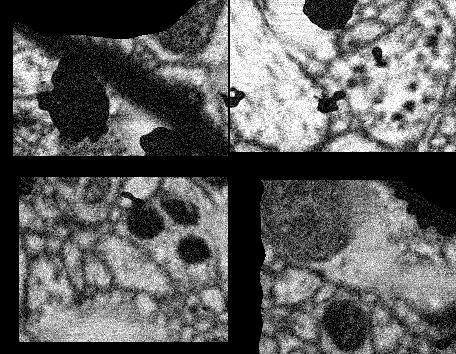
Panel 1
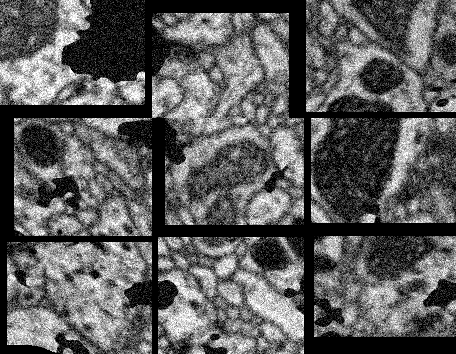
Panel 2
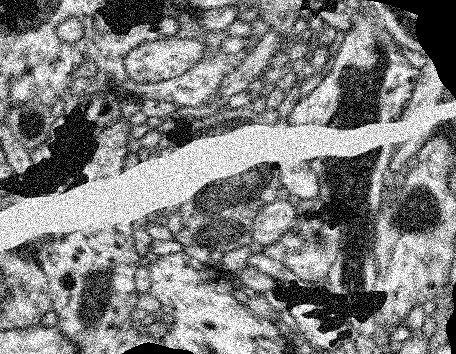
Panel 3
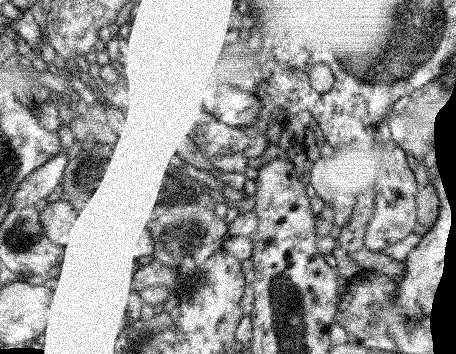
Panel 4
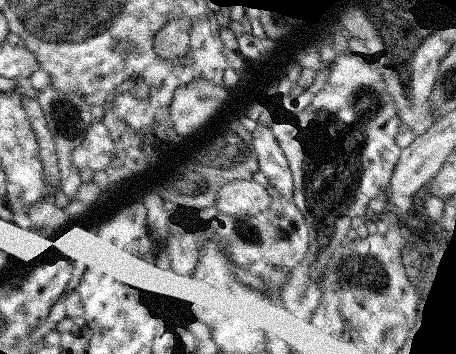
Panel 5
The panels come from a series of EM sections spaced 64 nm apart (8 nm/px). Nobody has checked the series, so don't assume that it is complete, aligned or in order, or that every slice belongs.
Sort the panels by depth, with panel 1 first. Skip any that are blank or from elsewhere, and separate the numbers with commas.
1, 2, 5, 3, 4

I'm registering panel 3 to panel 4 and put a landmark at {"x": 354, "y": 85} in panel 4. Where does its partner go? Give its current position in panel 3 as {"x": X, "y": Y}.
{"x": 35, "y": 33}

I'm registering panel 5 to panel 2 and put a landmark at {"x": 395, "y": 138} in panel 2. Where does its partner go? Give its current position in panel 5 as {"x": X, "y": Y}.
{"x": 362, "y": 180}

